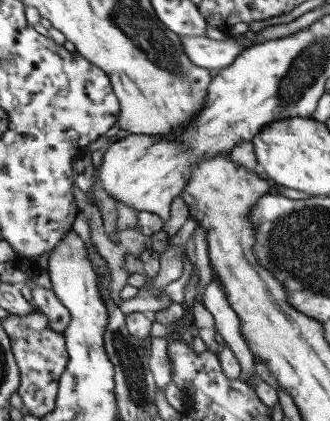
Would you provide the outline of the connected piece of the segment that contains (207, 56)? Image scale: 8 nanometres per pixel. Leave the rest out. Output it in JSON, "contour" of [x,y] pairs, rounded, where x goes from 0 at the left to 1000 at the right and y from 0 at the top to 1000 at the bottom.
{"contour":[[[752,69],[730,88],[736,93],[712,95],[697,88],[688,97],[642,95],[627,83],[591,83],[591,88],[552,88],[552,105],[561,126],[597,157],[633,166],[645,162],[673,166],[700,157],[739,119],[755,114],[752,100],[764,100],[773,78],[779,76]]]}

